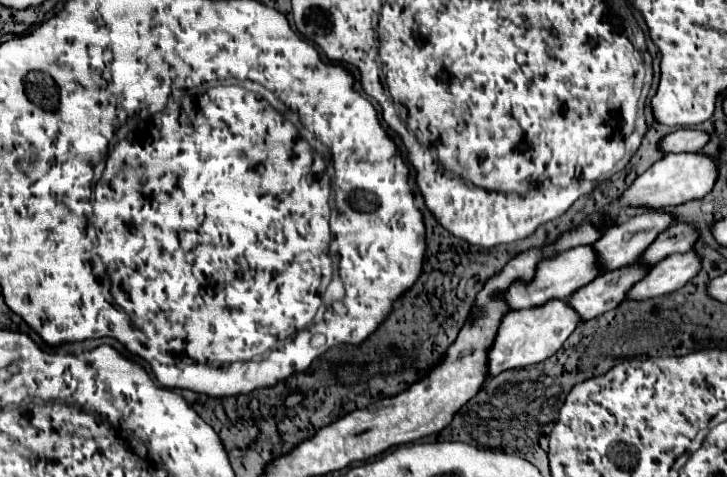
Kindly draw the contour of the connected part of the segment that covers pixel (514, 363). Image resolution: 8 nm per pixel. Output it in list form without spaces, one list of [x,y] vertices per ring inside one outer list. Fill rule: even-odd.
[[[550,299],[544,305],[512,311],[506,315],[506,321],[498,329],[498,339],[494,347],[490,349],[490,377],[514,369],[514,367],[526,367],[534,363],[542,363],[548,357],[552,357],[564,341],[570,337],[570,333],[582,323],[582,317],[578,311],[574,311],[568,303],[568,299]]]

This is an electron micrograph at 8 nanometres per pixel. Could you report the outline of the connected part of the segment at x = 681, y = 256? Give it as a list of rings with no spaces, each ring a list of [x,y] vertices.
[[[696,251],[668,255],[666,259],[656,263],[650,269],[650,273],[628,291],[628,297],[640,301],[672,293],[684,287],[700,271],[702,271],[702,257]]]

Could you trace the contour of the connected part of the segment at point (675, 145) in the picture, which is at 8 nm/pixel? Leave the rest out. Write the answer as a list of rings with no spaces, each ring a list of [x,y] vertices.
[[[676,129],[662,139],[660,149],[664,153],[690,153],[700,151],[710,141],[710,133],[700,129]]]

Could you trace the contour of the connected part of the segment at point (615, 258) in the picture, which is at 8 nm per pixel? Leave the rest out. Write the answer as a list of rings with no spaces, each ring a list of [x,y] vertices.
[[[646,211],[642,215],[636,215],[632,219],[628,219],[626,223],[620,223],[616,227],[612,227],[610,231],[604,233],[602,239],[598,239],[598,243],[594,243],[594,249],[598,251],[600,255],[600,263],[604,267],[604,271],[612,271],[612,269],[618,269],[622,265],[630,265],[634,263],[636,259],[642,257],[642,253],[652,245],[652,241],[664,233],[666,229],[670,229],[672,225],[676,223],[676,215],[670,213],[670,211]]]

